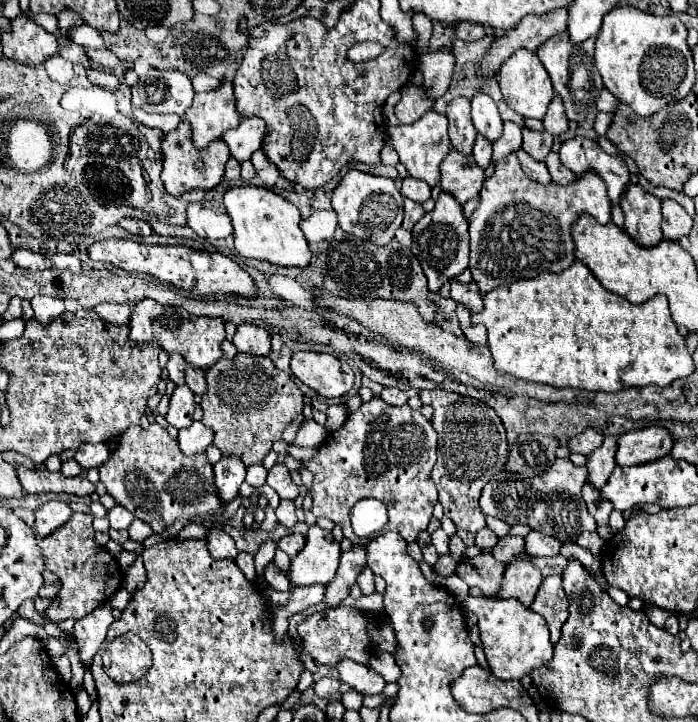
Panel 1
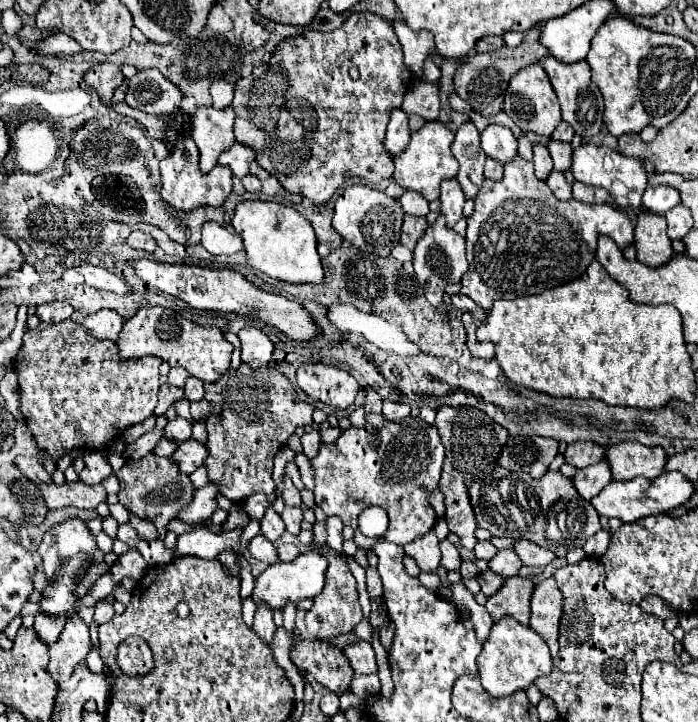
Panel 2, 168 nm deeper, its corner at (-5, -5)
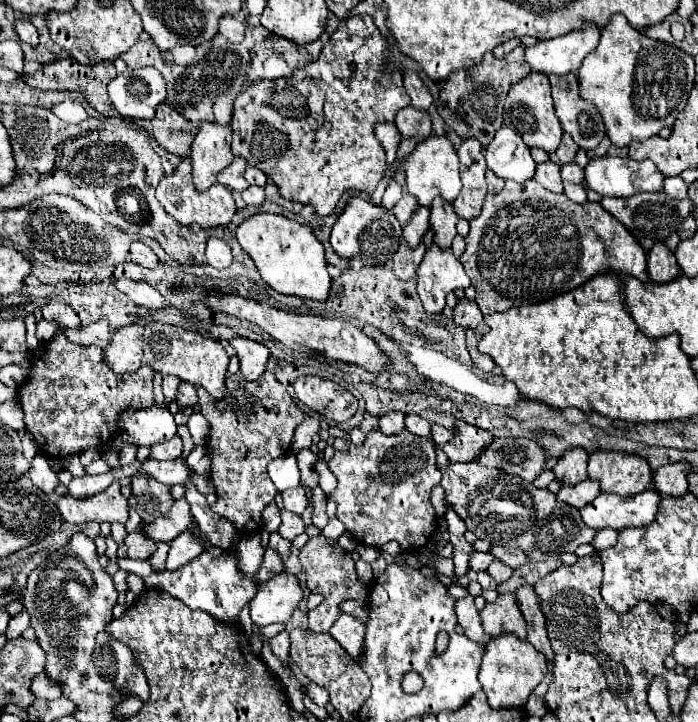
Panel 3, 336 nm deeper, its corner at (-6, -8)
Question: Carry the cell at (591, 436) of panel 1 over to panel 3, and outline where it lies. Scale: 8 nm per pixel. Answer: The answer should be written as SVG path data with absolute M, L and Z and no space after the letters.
M574 447L560 457L558 465L552 471L566 485L574 485L586 479L586 461L588 461L588 451L582 447Z

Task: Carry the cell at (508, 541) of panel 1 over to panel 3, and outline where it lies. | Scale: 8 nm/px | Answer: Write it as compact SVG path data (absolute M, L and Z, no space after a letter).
M492 561L490 563L490 567L488 567L488 573L494 577L494 581L496 583L504 583L504 581L508 581L510 577L512 577L512 573L514 573L514 569L510 569L508 565L504 565L502 561Z

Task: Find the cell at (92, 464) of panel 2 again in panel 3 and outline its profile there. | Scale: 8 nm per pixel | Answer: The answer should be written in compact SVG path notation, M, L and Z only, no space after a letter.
M110 473L104 475L84 475L78 479L72 479L68 485L68 491L72 497L76 499L84 499L90 495L96 495L100 491L104 491L110 485Z

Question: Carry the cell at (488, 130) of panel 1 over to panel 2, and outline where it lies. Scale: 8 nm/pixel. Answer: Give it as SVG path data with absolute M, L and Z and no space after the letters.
M487 126L481 132L481 148L489 158L507 164L517 156L517 138L505 126Z

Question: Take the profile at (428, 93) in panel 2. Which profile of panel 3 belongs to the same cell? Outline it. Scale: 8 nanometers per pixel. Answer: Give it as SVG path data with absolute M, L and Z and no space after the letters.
M404 107L396 115L396 127L402 133L402 137L416 137L418 141L426 139L432 133L432 121L428 113L422 113L414 107Z

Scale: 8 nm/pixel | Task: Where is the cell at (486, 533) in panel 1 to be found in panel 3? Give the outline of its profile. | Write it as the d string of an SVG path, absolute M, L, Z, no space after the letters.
M472 551L472 557L470 557L470 569L472 569L472 571L484 571L484 569L488 569L488 565L490 565L492 561L494 561L494 559L490 557L490 553Z

